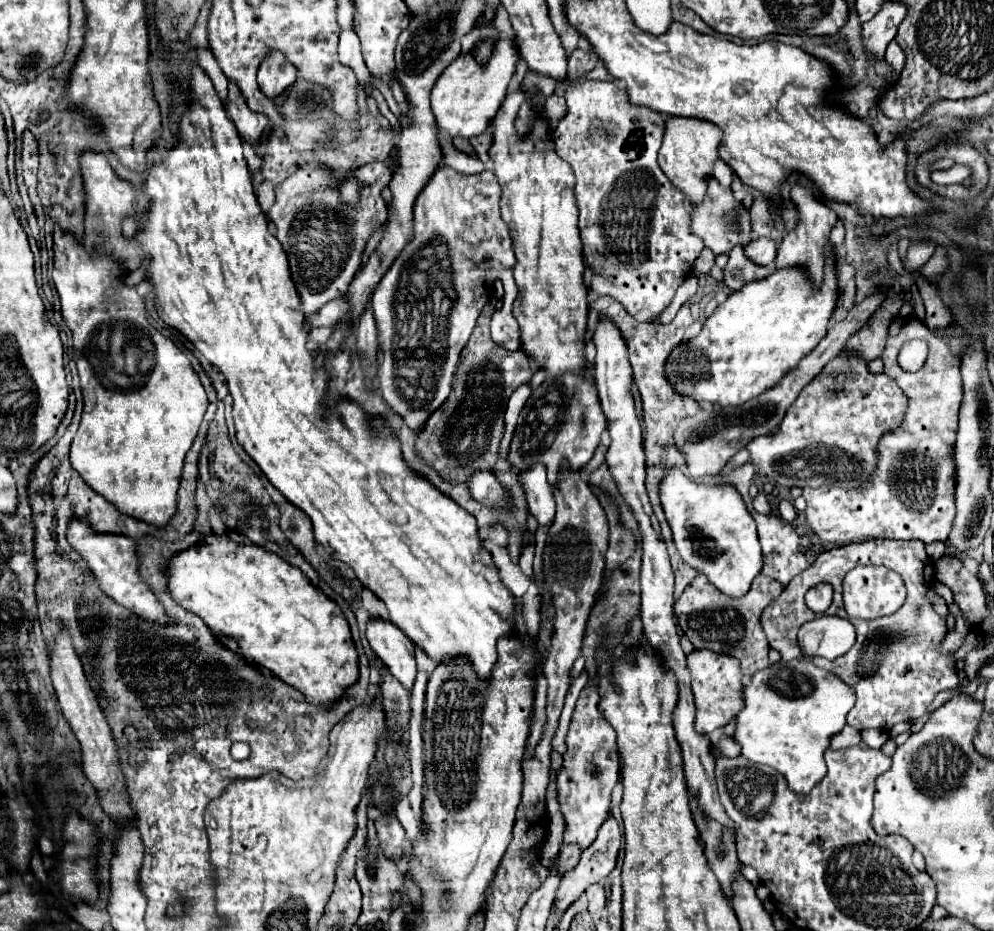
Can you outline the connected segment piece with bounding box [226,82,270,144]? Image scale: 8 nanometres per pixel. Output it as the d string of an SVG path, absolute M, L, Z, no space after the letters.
M230 82L230 86L228 86L226 110L228 110L230 120L236 124L240 136L250 144L258 144L260 138L262 138L262 132L268 128L270 122L268 122L266 116L256 114L246 106L244 96L240 94L240 90L234 82Z

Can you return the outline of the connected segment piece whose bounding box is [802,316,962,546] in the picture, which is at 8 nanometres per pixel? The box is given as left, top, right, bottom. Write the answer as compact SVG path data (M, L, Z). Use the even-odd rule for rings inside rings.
M910 316L902 322L898 336L888 336L884 352L882 352L882 362L884 362L884 374L890 376L904 392L908 398L908 408L904 414L902 424L882 436L878 442L878 466L874 468L874 476L866 480L862 486L844 490L844 488L804 488L804 500L808 504L806 508L806 522L814 530L814 534L825 544L832 546L842 546L851 543L864 542L870 538L888 538L888 540L924 540L926 544L930 542L944 542L956 508L954 508L954 440L958 432L958 408L962 402L962 380L960 380L960 356L954 354L948 346L946 340L936 338L922 320ZM912 338L926 338L930 352L926 358L926 364L916 372L904 372L896 358L904 342Z

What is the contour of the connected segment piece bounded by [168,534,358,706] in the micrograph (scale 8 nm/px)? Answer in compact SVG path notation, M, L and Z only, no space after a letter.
M212 534L204 540L204 546L194 546L194 548L188 548L180 554L176 554L172 560L170 560L170 566L168 566L168 584L170 584L170 592L174 596L174 600L184 606L186 610L198 614L208 628L212 630L218 630L234 640L240 640L240 650L244 656L252 658L258 666L262 668L268 668L276 678L280 678L282 682L290 684L292 688L298 688L298 692L302 692L306 696L306 702L308 704L318 704L318 706L328 706L336 700L340 700L346 690L350 686L354 686L358 682L358 654L356 654L356 648L354 648L354 642L352 642L352 634L350 634L350 626L348 626L348 620L341 618L341 616L334 616L338 614L338 604L328 598L322 590L318 590L316 586L312 586L312 582L304 576L304 572L288 562L284 562L280 556L264 550L262 546L246 546L246 544L234 544L228 536L218 536L218 534Z

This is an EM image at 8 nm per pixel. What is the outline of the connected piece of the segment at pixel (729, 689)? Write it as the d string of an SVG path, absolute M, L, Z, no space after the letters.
M694 650L688 654L688 668L692 678L692 692L696 698L696 730L712 734L720 730L742 710L742 670L738 658L714 654L710 650Z

